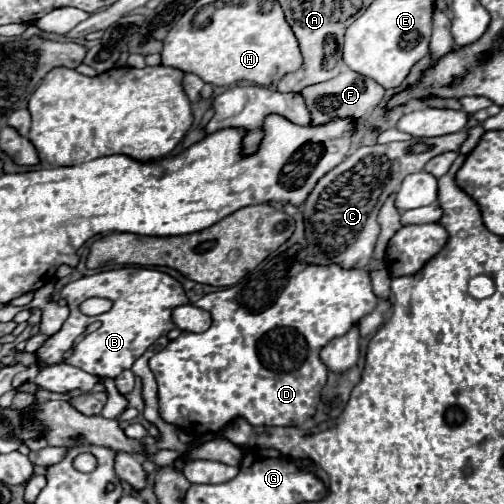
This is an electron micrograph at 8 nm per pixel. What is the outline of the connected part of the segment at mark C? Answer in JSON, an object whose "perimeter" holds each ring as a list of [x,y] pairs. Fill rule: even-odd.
{"perimeter":[[[461,130],[437,138],[411,138],[407,142],[359,146],[355,154],[351,154],[345,162],[335,166],[317,182],[307,202],[303,204],[305,236],[309,246],[305,262],[337,262],[343,268],[367,268],[373,256],[375,240],[379,236],[377,212],[389,194],[399,188],[407,174],[421,172],[433,156],[459,150],[465,138],[467,130]]]}

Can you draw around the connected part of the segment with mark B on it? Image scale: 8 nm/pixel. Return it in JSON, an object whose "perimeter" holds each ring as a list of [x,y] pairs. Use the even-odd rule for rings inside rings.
{"perimeter":[[[125,266],[125,268],[115,268],[115,270],[107,270],[107,272],[97,272],[97,274],[91,274],[91,276],[83,276],[79,280],[73,280],[69,284],[63,286],[61,290],[61,298],[67,300],[67,306],[71,310],[69,318],[65,320],[65,324],[61,326],[61,330],[53,336],[49,336],[45,340],[45,344],[35,352],[35,362],[41,364],[41,362],[47,362],[47,364],[61,364],[61,362],[71,362],[73,366],[89,372],[89,374],[95,374],[99,378],[117,378],[123,370],[131,368],[131,364],[163,334],[167,334],[169,330],[175,328],[173,320],[171,320],[171,310],[179,304],[187,304],[187,296],[185,296],[185,290],[183,286],[171,278],[169,274],[165,272],[159,272],[155,268],[141,268],[141,266]],[[91,296],[99,296],[99,298],[107,298],[113,302],[113,308],[105,314],[99,314],[99,316],[85,316],[81,310],[79,310],[79,304]],[[69,348],[75,348],[73,350],[73,356],[71,358],[65,358],[63,354],[69,350]]]}

